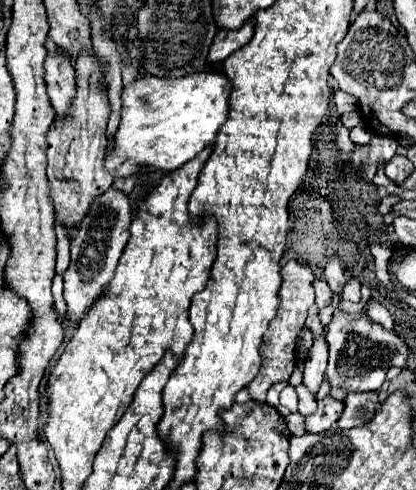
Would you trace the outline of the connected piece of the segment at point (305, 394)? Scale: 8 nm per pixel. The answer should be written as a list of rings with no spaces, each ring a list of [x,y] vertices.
[[[305,385],[297,387],[297,395],[299,395],[299,413],[303,417],[309,417],[309,413],[313,413],[313,409],[317,409],[317,399],[307,391]]]

